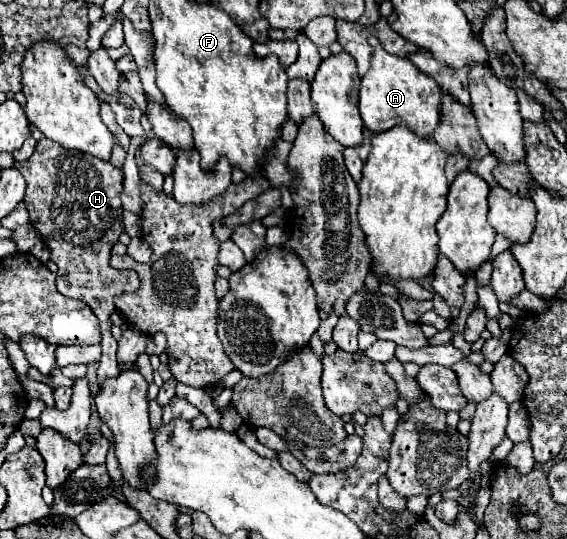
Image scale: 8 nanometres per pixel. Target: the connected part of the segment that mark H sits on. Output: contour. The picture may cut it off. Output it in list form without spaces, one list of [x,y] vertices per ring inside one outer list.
[[[48,138],[38,140],[32,158],[16,162],[16,168],[28,182],[24,202],[30,212],[30,224],[38,230],[42,242],[50,246],[50,260],[58,266],[56,284],[60,294],[82,300],[100,320],[102,358],[98,362],[98,382],[102,384],[118,372],[116,340],[110,334],[114,296],[138,286],[138,280],[130,280],[128,272],[118,272],[108,264],[110,250],[124,232],[124,208],[120,202],[124,174],[110,162],[80,150],[66,150]]]

